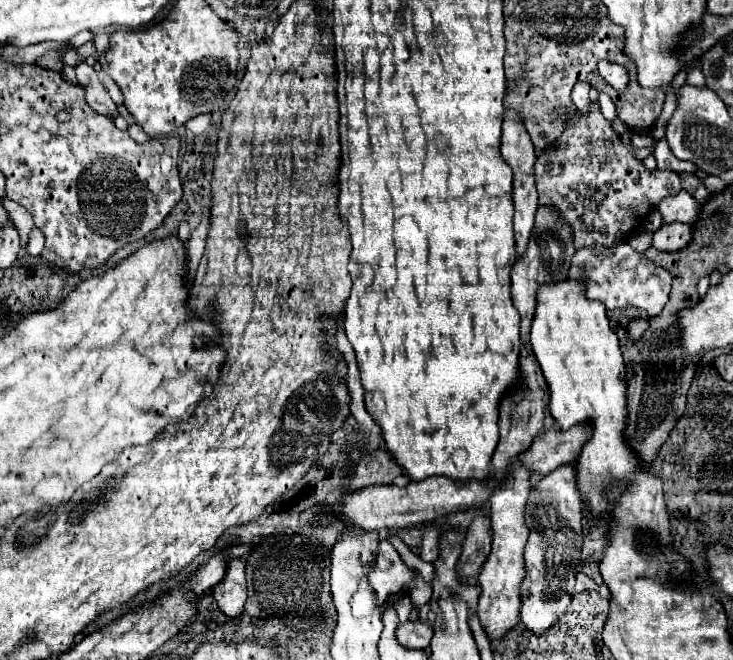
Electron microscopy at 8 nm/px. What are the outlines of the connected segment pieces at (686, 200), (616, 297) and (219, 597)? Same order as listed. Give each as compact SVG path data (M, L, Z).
M681 190L681 192L661 200L659 210L663 214L663 222L665 224L671 224L671 222L693 224L695 218L697 218L699 204L697 204L697 200L687 190Z
M627 240L617 244L615 254L595 254L593 250L581 248L571 258L569 278L583 280L587 284L587 298L599 300L607 306L607 310L615 308L643 308L649 316L657 316L669 300L671 292L671 276L665 268L653 264L645 254L635 252Z
M231 558L227 566L227 574L223 582L219 582L211 590L219 610L229 616L241 616L245 600L247 600L247 580L245 580L245 564L241 558Z

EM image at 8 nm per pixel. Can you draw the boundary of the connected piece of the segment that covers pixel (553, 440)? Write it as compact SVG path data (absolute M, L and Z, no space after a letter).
M577 424L567 432L551 428L533 440L529 452L521 454L523 466L531 472L549 474L561 464L573 464L585 440L589 440L589 428L585 428L585 424Z

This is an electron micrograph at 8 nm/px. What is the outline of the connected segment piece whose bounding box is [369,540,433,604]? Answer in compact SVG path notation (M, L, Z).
M381 540L377 546L369 582L377 594L377 604L385 604L389 596L403 588L411 592L411 598L423 598L423 592L433 592L429 582L423 582L421 576L415 576L413 570L403 564L401 556L389 540Z

